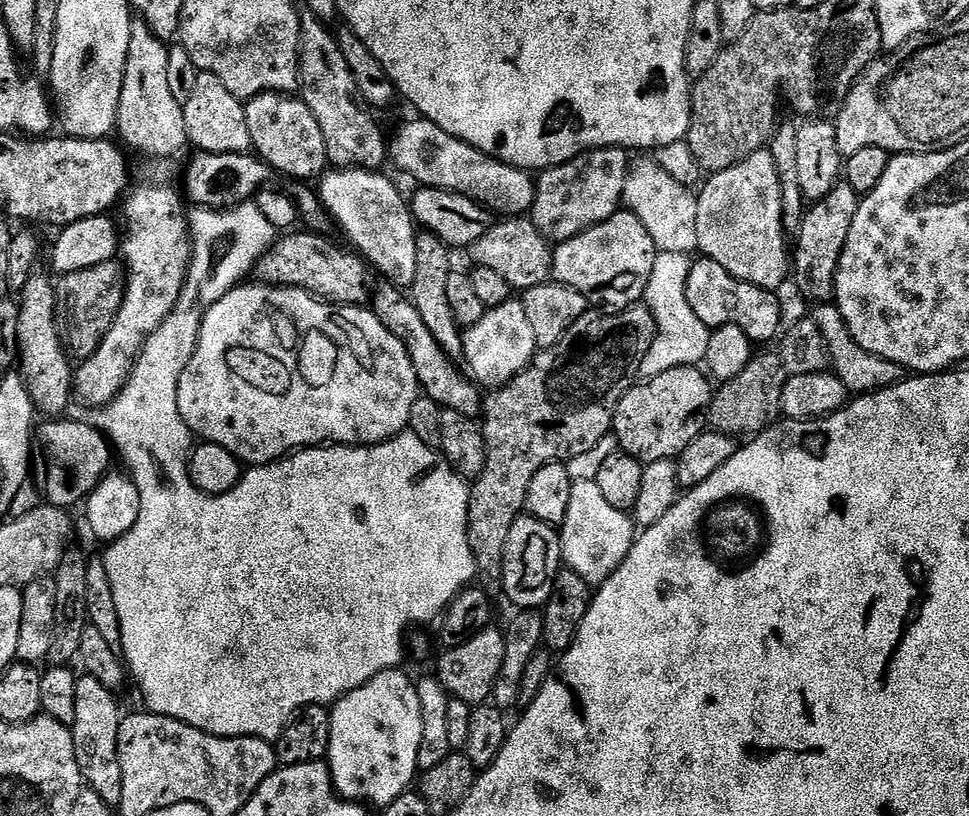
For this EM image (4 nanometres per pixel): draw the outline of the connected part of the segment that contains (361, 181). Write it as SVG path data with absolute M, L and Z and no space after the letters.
M336 168L319 177L318 195L331 223L348 235L347 243L368 261L389 284L401 290L411 289L418 270L418 225L403 196L379 171L367 168Z

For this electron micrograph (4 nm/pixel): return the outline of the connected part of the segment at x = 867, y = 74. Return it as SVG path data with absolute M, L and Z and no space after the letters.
M909 42L901 48L889 51L883 58L877 58L869 64L867 70L860 73L860 79L852 85L843 103L839 105L840 113L834 117L836 125L836 142L841 157L847 158L867 147L880 147L889 154L919 154L922 152L945 152L948 145L943 142L926 142L917 140L911 132L904 129L903 124L893 116L889 107L889 91L896 80L911 67L921 45Z

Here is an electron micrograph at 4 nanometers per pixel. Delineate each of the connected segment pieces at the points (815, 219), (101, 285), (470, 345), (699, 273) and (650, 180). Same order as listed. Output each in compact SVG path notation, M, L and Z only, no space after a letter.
M841 182L826 194L826 198L815 201L804 213L800 231L794 236L794 280L796 276L801 294L812 300L813 305L831 301L836 295L838 262L842 258L846 238L850 238L850 226L854 226L854 214L858 214L861 199L862 196L848 183Z
M116 260L102 262L102 266L90 266L90 270L74 270L74 274L60 276L55 281L56 290L56 319L60 323L60 341L64 344L64 351L73 361L83 362L92 357L98 350L102 338L114 326L114 318L124 301L124 286L126 272Z
M520 298L508 300L497 308L487 309L482 322L474 322L474 326L470 326L463 337L463 363L468 363L467 371L471 379L488 390L501 388L503 384L511 382L522 369L527 368L538 351L534 326L530 326L530 318L526 318L524 302Z
M699 257L692 263L688 276L687 296L696 316L711 330L722 325L738 326L757 345L781 335L780 300L775 291L742 282L708 257Z
M655 159L640 160L631 165L628 169L628 177L624 183L623 207L627 211L633 212L646 226L650 238L654 238L657 249L661 252L670 254L689 255L695 253L698 249L698 202L696 201L697 193L691 187L682 182L674 182L662 166L656 164Z

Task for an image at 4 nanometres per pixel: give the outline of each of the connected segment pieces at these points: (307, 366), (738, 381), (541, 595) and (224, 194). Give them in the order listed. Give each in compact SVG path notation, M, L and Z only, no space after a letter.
M245 282L235 288L231 288L226 294L226 298L222 298L218 302L214 302L214 306L208 308L208 313L204 316L204 321L200 327L198 334L198 346L194 350L194 354L190 358L190 362L186 366L186 370L182 370L180 381L178 382L178 410L182 414L182 418L186 422L186 426L201 441L216 443L220 447L224 447L230 454L248 466L258 464L273 464L275 460L283 460L285 456L305 448L313 446L331 446L334 444L346 444L349 446L363 446L365 444L380 444L384 440L390 440L394 436L399 436L401 432L408 428L408 419L412 410L412 402L414 399L414 377L412 375L412 363L410 362L410 354L406 350L403 340L400 340L386 326L382 326L380 319L376 317L375 311L369 310L364 306L333 306L323 299L317 298L311 292L304 292L301 288L277 288L273 285L263 282Z
M753 355L752 361L746 366L746 370L742 370L742 374L738 374L738 378L721 383L715 389L708 411L711 431L736 438L755 438L765 432L771 424L781 419L780 399L788 377L779 355Z
M522 514L510 526L510 538L506 538L504 555L504 579L502 587L516 610L540 610L547 604L554 590L554 582L562 571L564 551L560 545L560 533L553 525L538 518Z
M197 151L196 157L192 161L187 161L188 169L184 172L183 191L187 199L193 205L202 208L215 208L223 210L225 208L237 208L239 204L249 203L261 188L269 183L270 169L259 156L248 152L235 152L234 154L214 154L213 152Z

